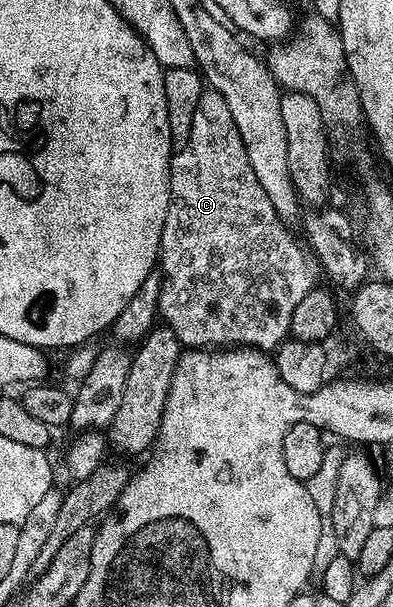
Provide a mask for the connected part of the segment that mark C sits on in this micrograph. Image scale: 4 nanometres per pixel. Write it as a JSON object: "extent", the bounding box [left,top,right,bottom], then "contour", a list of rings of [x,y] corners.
{"extent":[158,89,317,353],"contour":[[[207,89],[203,95],[200,94],[195,101],[195,108],[191,110],[191,133],[186,136],[183,148],[174,152],[171,161],[171,200],[169,201],[169,213],[165,217],[165,229],[161,233],[161,245],[159,246],[158,270],[161,272],[160,297],[158,314],[166,326],[173,329],[173,333],[178,337],[180,344],[187,349],[223,349],[228,345],[235,347],[254,347],[268,353],[274,352],[275,348],[288,338],[291,321],[293,319],[293,309],[297,307],[301,297],[309,293],[317,286],[317,263],[312,252],[290,231],[288,224],[277,213],[273,207],[265,189],[257,181],[256,173],[249,163],[246,155],[246,147],[242,143],[241,133],[238,132],[237,125],[234,124],[233,116],[229,111],[225,98],[221,93]]]}

